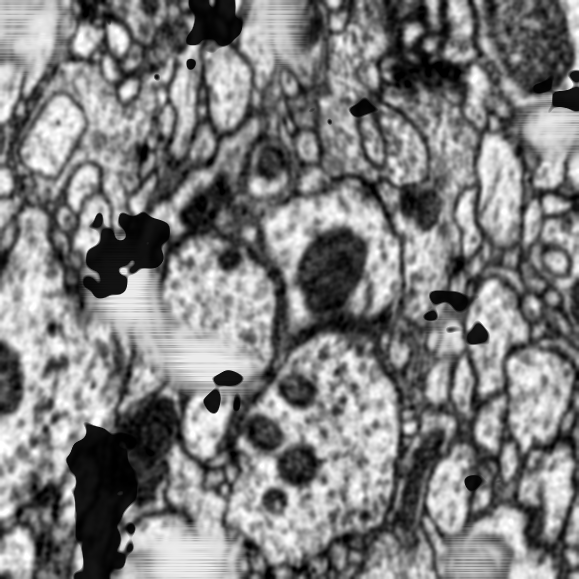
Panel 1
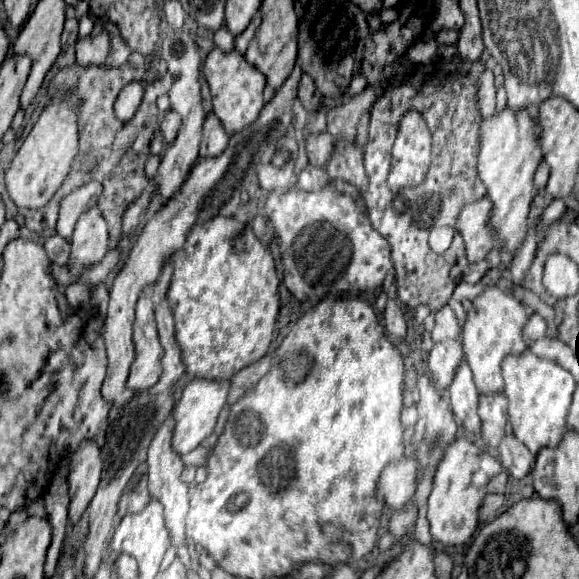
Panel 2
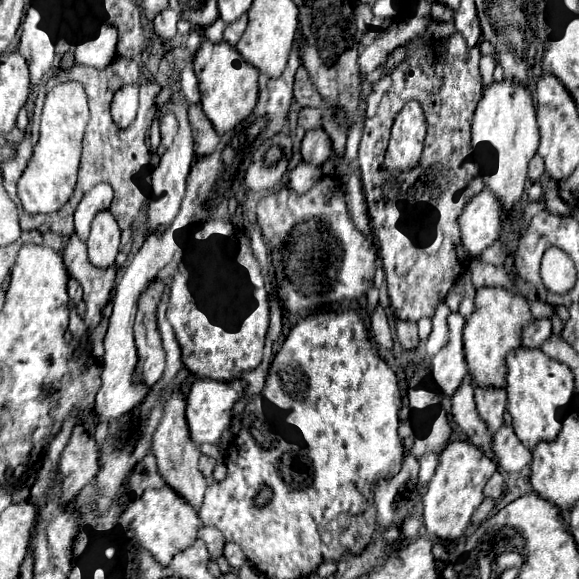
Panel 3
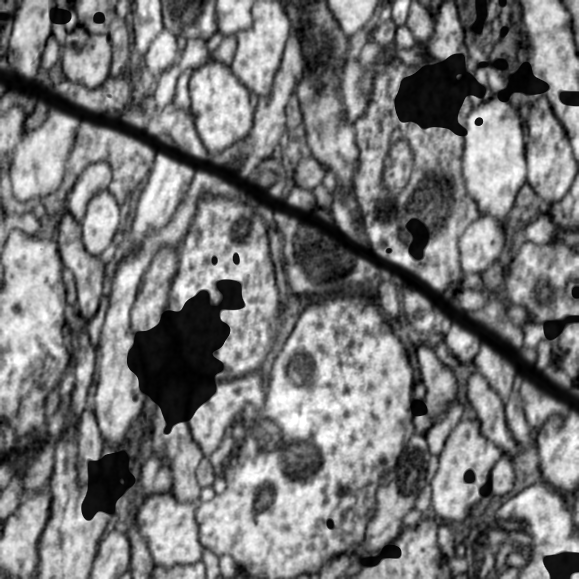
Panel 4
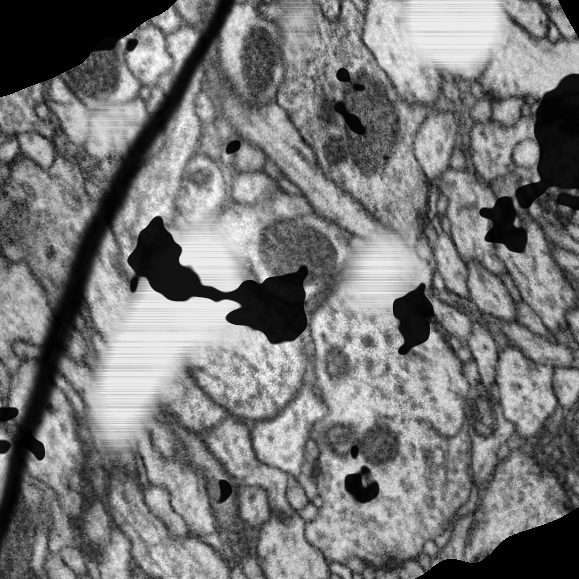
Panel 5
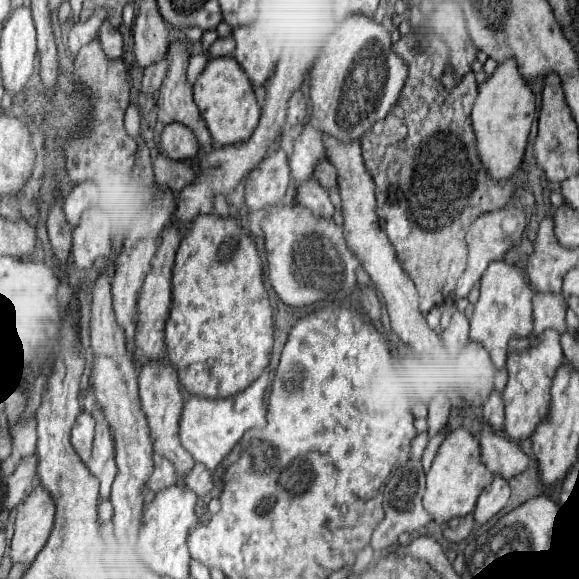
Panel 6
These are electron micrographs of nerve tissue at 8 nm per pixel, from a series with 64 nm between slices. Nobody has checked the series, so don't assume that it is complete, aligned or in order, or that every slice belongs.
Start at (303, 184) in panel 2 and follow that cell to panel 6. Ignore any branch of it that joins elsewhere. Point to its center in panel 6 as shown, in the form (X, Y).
(311, 196)

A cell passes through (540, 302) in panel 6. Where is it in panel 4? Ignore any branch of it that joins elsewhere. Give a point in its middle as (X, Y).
(546, 356)

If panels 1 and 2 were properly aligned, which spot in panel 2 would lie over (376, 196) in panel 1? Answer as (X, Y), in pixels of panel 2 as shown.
(367, 197)

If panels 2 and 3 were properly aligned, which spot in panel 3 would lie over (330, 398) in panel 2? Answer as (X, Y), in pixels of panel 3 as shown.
(328, 416)

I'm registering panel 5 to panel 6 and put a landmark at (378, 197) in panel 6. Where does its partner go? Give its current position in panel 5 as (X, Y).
(321, 160)

